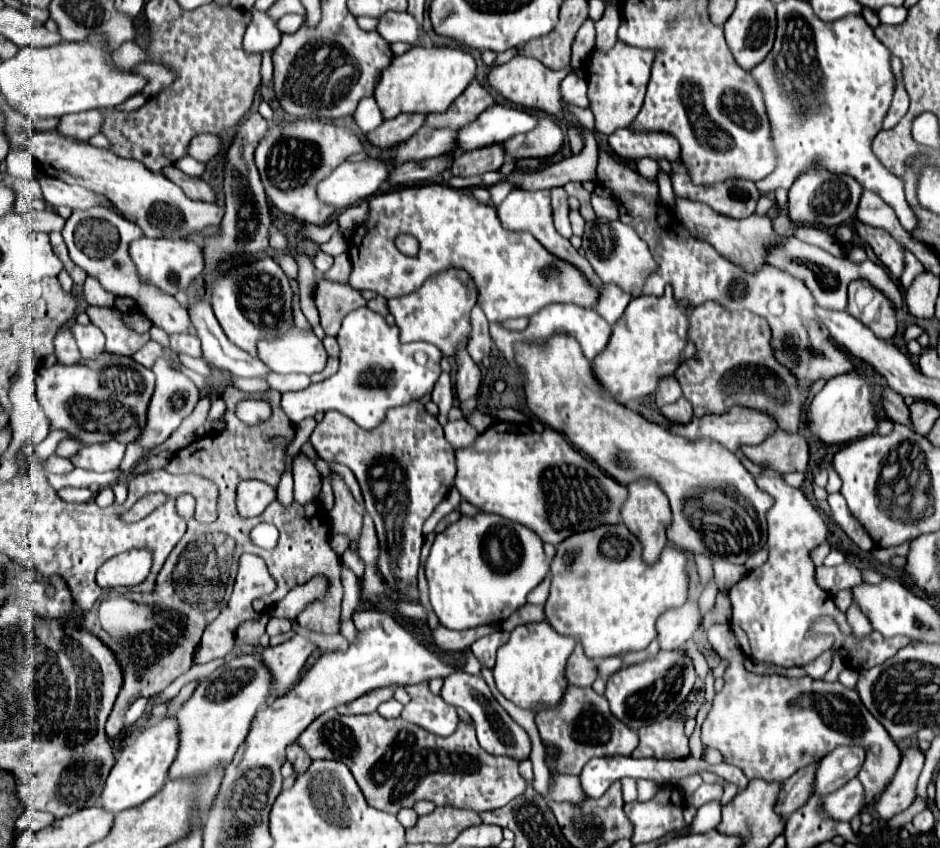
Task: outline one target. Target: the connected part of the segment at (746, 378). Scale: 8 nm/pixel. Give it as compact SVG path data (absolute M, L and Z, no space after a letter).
M716 302L694 308L688 320L690 340L696 346L696 354L684 360L674 374L684 396L692 402L694 416L724 414L726 408L744 404L744 408L772 412L780 428L786 432L798 432L800 414L810 390L796 386L796 376L772 356L772 332L768 322L752 312L728 312Z

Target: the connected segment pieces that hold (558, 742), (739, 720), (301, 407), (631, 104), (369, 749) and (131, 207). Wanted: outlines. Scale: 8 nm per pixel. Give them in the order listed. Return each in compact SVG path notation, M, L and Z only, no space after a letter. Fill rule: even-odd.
M568 686L564 692L564 700L556 712L538 712L536 726L544 744L554 744L560 748L560 756L556 758L556 770L560 774L580 774L588 760L594 756L628 756L638 746L638 734L622 724L616 716L612 716L608 708L608 700L598 696L590 686Z
M714 624L708 630L708 640L718 650L720 656L728 658L730 666L724 674L724 688L714 696L714 706L708 718L702 724L702 742L722 752L724 762L738 766L750 780L760 778L766 782L784 782L796 770L818 762L824 754L832 752L836 746L862 746L866 750L866 762L858 772L858 780L864 786L864 800L870 804L884 792L884 788L892 782L896 768L900 764L900 750L896 742L888 736L884 726L860 704L860 696L856 690L844 688L840 682L824 682L804 678L786 678L786 676L758 676L744 668L744 652L740 652L736 636L730 632L730 626Z
M370 308L352 310L340 328L340 370L318 382L310 384L298 392L282 394L282 410L286 416L298 424L308 416L318 412L338 410L350 416L358 426L372 430L386 420L386 412L396 406L410 404L416 398L432 392L440 370L442 352L428 342L400 342L400 332L396 326L390 326L380 314Z
M622 42L608 52L592 52L586 62L588 74L588 96L592 102L596 132L602 136L610 136L616 128L628 126L642 108L642 100L646 94L646 84L650 80L650 68L654 62L654 50L634 48Z
M328 710L300 734L300 742L306 750L310 748L312 760L342 760L354 774L368 804L390 814L396 814L402 806L414 806L416 800L486 812L502 808L526 790L526 782L518 774L518 762L508 756L488 754L478 744L474 726L462 720L454 734L442 738L402 718L386 720L378 712L342 716Z
M56 130L34 132L30 148L26 150L34 156L34 160L40 164L40 170L48 176L64 180L68 184L80 184L82 188L104 194L118 208L120 214L124 214L128 220L142 228L144 236L188 238L194 232L220 224L224 216L222 206L202 200L190 200L162 172L152 172L142 162L132 158L120 158L106 148L96 148L88 142L70 140Z

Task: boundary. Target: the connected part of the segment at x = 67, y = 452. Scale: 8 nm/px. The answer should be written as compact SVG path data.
M64 438L64 440L56 446L54 454L56 454L56 456L62 456L62 458L70 458L70 456L74 456L82 446L84 446L84 444L78 442L78 440L68 440L68 438Z

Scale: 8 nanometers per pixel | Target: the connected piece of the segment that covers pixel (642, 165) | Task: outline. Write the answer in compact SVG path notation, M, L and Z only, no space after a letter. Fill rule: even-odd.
M640 158L640 160L634 162L634 166L636 166L636 170L638 170L646 180L654 180L654 182L656 182L656 176L658 176L658 172L660 172L660 166L658 166L656 160L652 160L652 158Z

